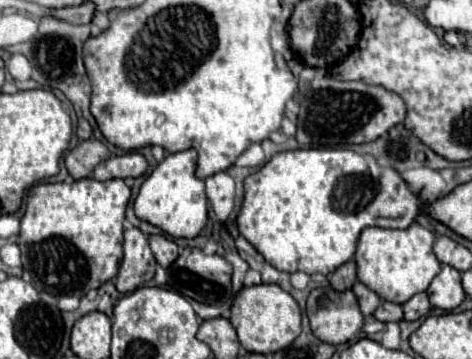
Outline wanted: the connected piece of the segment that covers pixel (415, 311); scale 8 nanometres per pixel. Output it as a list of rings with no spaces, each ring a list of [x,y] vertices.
[[[416,293],[402,307],[404,307],[404,319],[406,321],[416,321],[416,319],[422,319],[430,313],[430,301],[428,301],[426,293]]]

